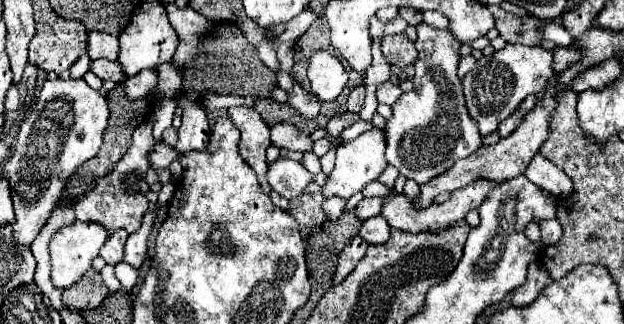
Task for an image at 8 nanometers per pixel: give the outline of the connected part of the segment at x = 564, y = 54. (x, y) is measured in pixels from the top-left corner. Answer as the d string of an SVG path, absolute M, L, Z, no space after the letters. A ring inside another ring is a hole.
M574 43L568 47L554 47L552 55L554 55L554 73L556 75L566 71L566 67L570 63L578 63L578 51L574 51Z

